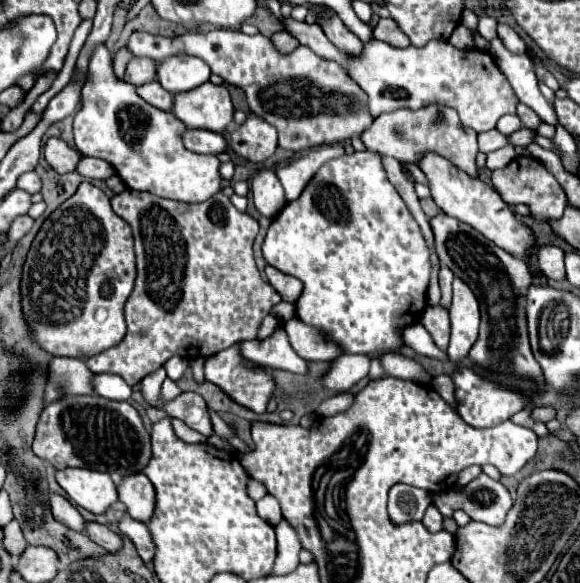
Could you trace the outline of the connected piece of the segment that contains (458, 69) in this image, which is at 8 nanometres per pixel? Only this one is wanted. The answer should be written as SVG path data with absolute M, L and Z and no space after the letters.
M291 17L285 23L285 29L295 35L301 45L307 45L323 59L333 59L349 73L349 77L369 95L373 117L383 111L421 109L425 105L437 103L457 109L461 123L481 133L493 129L499 117L515 113L515 103L519 103L517 95L507 83L507 77L503 77L503 71L487 51L457 49L445 39L433 39L425 47L411 45L407 49L397 49L389 43L371 39L363 45L363 51L359 55L347 55L339 51L339 47L335 47L327 39L327 35L323 35L323 29L319 25L299 23Z

